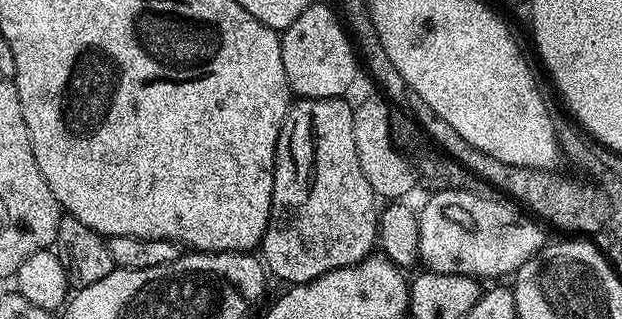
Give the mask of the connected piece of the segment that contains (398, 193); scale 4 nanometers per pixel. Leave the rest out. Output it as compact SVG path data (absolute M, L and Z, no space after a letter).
M366 99L354 107L354 128L356 129L356 154L360 157L360 169L368 177L375 196L382 201L402 201L416 184L414 166L402 156L390 135L391 108L382 99Z

